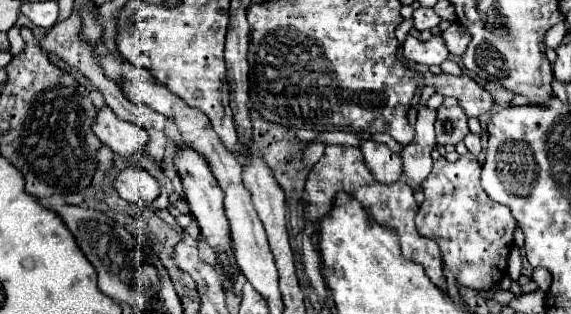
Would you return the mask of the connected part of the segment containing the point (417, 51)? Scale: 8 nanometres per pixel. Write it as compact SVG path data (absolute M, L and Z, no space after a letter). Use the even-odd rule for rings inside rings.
M408 35L404 41L404 57L422 65L440 65L448 57L448 49L442 43L442 37L432 37L426 43L420 43L416 37Z

